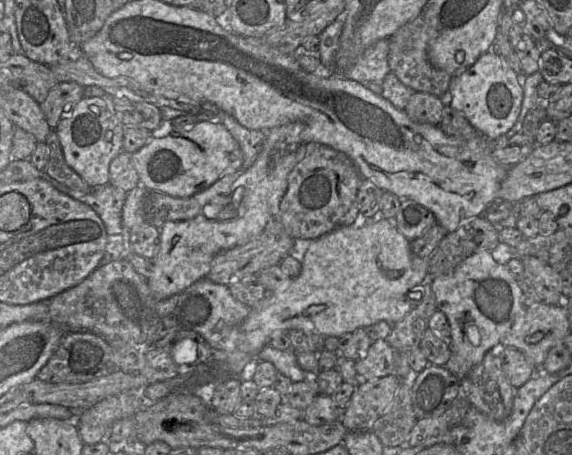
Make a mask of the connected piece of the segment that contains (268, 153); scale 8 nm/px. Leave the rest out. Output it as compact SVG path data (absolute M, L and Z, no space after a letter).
M290 123L265 131L266 138L254 163L243 170L232 185L232 193L243 188L242 199L235 216L228 220L207 218L167 221L159 229L159 251L152 260L153 270L147 284L157 300L180 294L194 282L207 276L211 262L221 251L241 246L257 237L270 218L278 214L284 196L288 175L304 156L304 145L300 143L302 124Z

